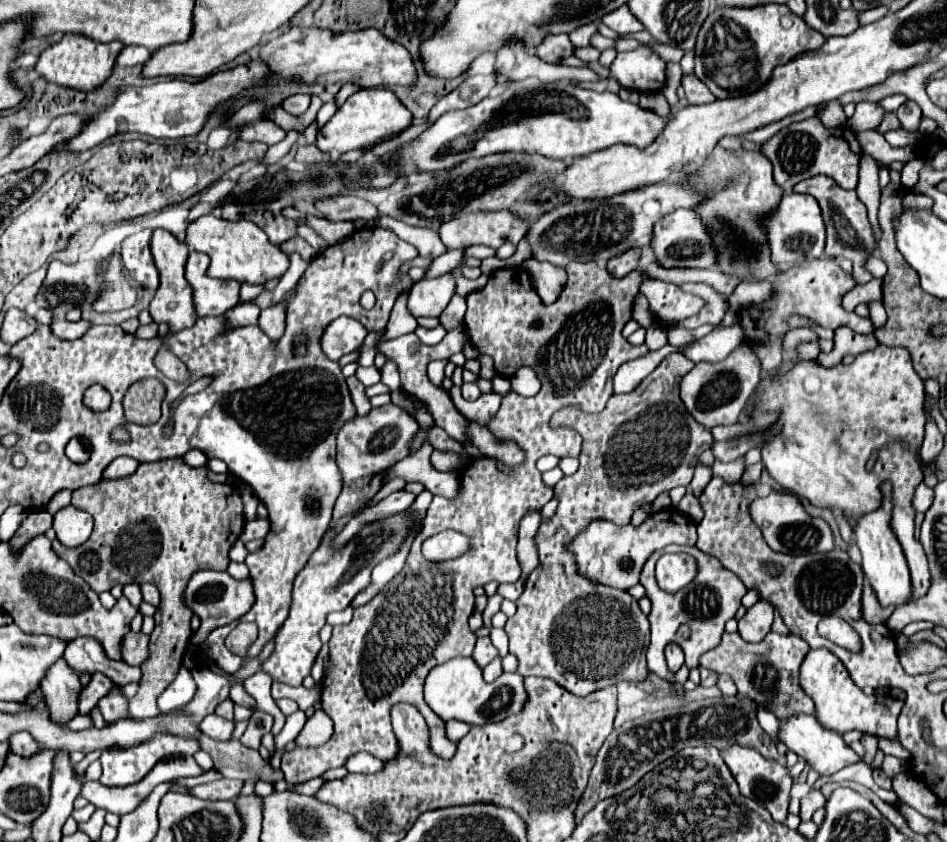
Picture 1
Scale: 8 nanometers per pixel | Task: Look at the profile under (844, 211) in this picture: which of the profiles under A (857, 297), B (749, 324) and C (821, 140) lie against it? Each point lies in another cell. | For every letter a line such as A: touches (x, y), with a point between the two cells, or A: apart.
A: touches (864, 283)
B: touches (831, 256)
C: touches (825, 175)

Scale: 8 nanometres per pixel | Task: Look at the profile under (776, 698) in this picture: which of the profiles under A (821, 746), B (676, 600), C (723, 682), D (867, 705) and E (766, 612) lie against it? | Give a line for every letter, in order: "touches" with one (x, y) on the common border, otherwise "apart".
A: touches (796, 715)
B: touches (713, 648)
C: touches (731, 679)
D: touches (801, 684)
E: touches (750, 641)

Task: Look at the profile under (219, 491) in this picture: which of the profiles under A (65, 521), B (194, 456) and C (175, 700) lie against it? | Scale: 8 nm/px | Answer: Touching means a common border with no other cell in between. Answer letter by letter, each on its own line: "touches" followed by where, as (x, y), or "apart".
A: touches (90, 533)
B: touches (190, 465)
C: touches (165, 688)

